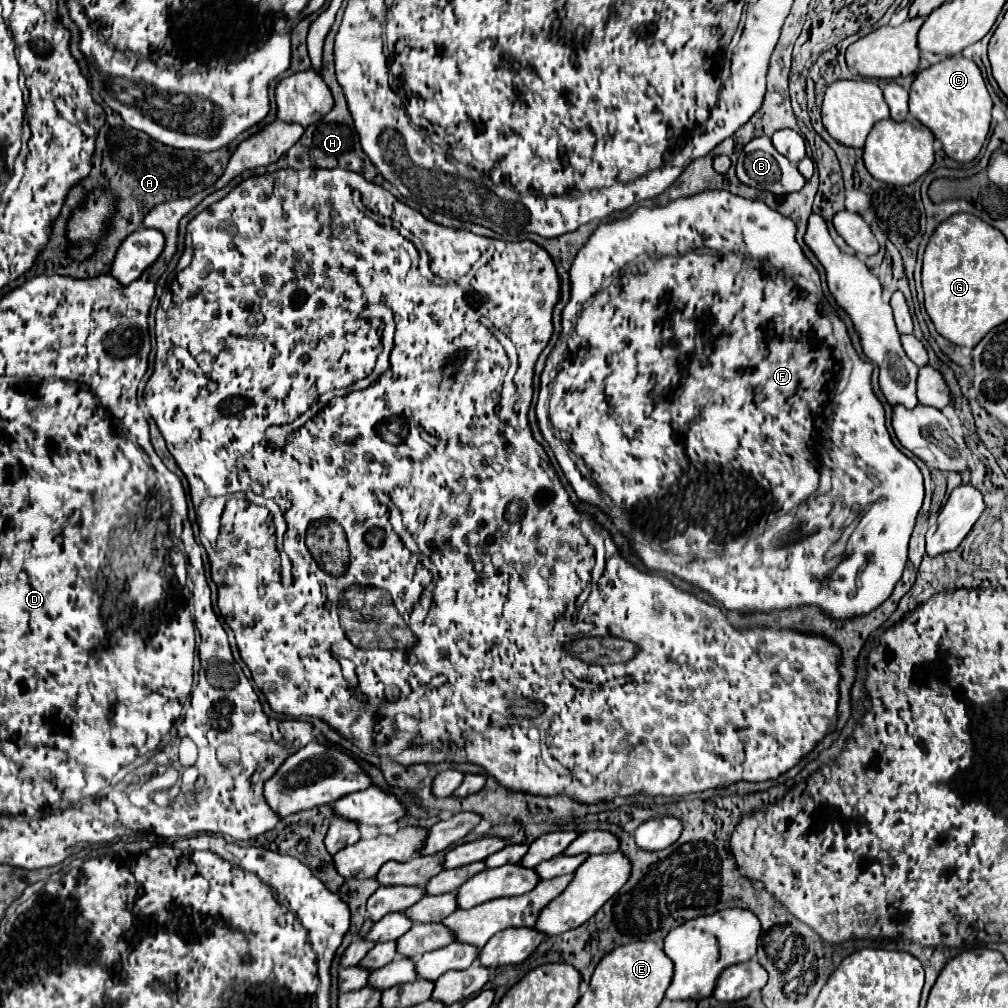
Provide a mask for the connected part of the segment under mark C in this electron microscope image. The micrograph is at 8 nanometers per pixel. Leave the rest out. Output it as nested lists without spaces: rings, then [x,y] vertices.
[[[948,57],[920,71],[912,83],[908,107],[910,115],[934,133],[950,159],[966,163],[980,153],[990,131],[992,99],[988,95],[980,69],[972,59]]]

